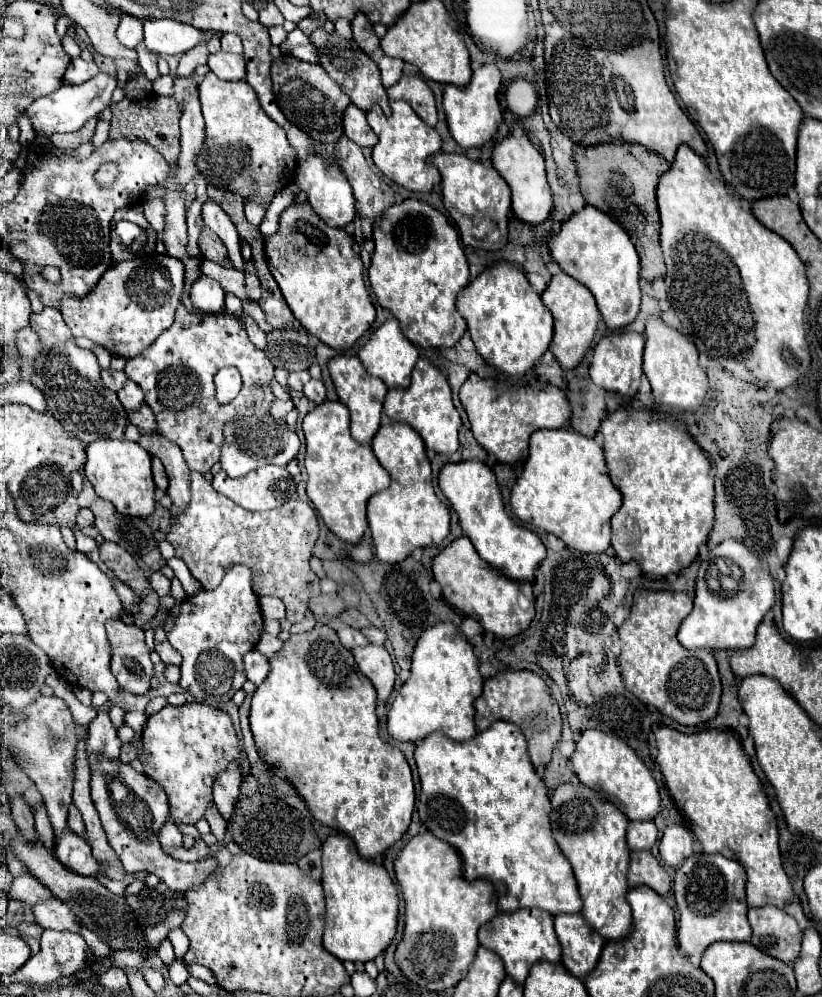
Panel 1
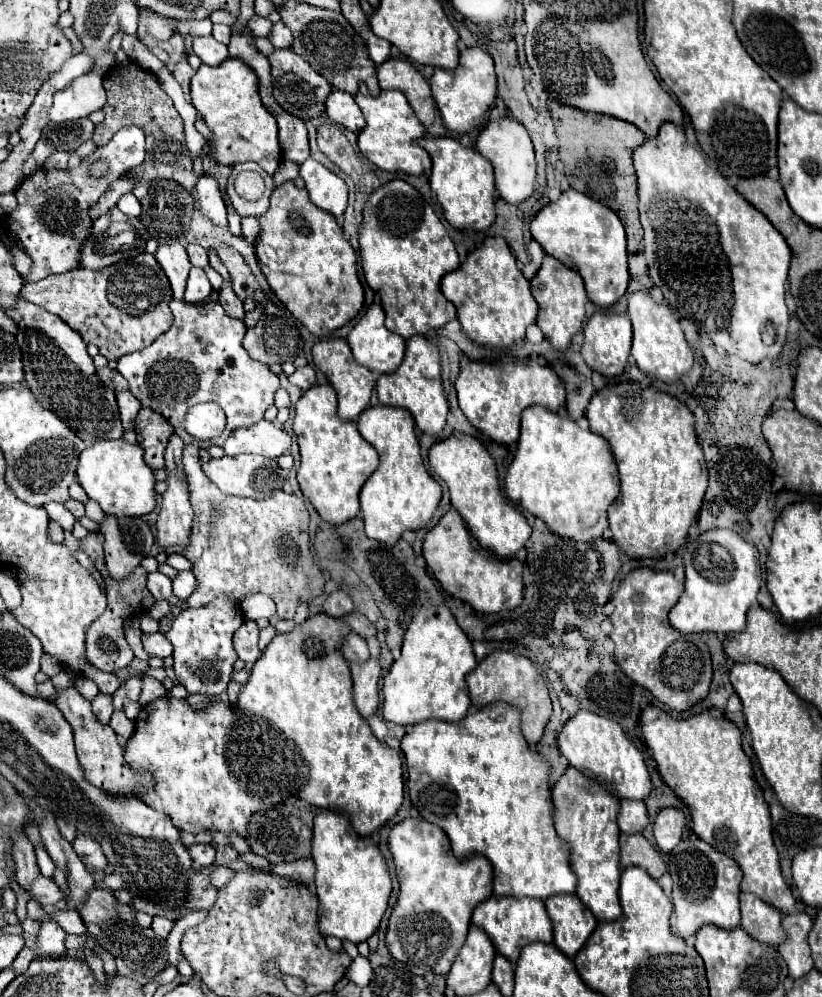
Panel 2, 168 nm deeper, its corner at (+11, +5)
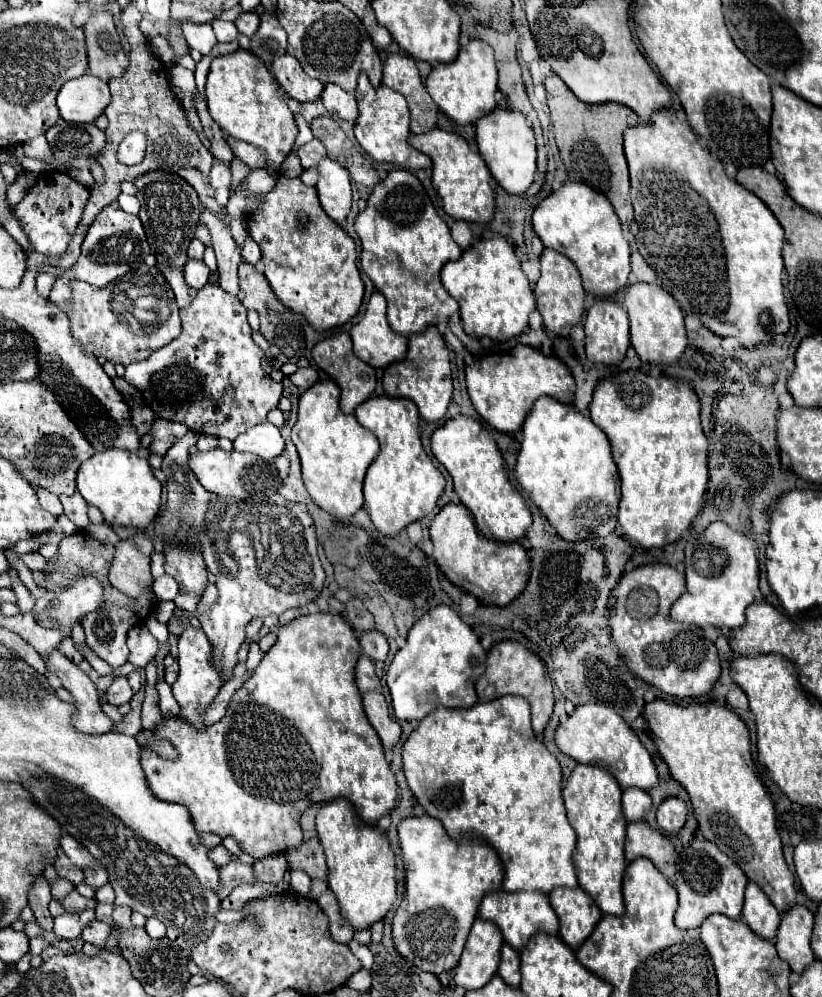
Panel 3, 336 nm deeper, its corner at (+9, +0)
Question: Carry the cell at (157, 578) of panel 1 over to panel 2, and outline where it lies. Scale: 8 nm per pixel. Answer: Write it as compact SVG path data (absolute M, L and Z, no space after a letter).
M159 571L147 575L147 589L151 591L151 595L155 599L167 599L173 593L171 591L171 579Z

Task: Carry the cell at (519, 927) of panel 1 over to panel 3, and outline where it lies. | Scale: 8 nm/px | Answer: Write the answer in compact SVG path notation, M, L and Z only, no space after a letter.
M497 890L497 892L491 892L483 898L479 916L495 922L501 928L505 942L511 944L515 950L521 950L525 946L525 942L529 942L529 938L539 930L543 930L547 934L557 934L557 930L559 930L559 918L557 918L555 910L551 908L549 896L539 890L521 890L521 892Z

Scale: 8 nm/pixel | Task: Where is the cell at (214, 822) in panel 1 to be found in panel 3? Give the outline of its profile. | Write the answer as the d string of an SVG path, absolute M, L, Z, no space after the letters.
M233 858L227 866L221 868L221 892L219 896L225 898L229 896L229 892L241 884L253 884L257 878L253 874L253 866L245 864L237 858Z

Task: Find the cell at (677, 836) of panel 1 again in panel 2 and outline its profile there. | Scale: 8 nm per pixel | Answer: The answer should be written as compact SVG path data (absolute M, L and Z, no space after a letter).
M669 807L657 815L653 825L653 835L661 853L669 853L681 841L683 825L685 825L685 813L679 809Z

